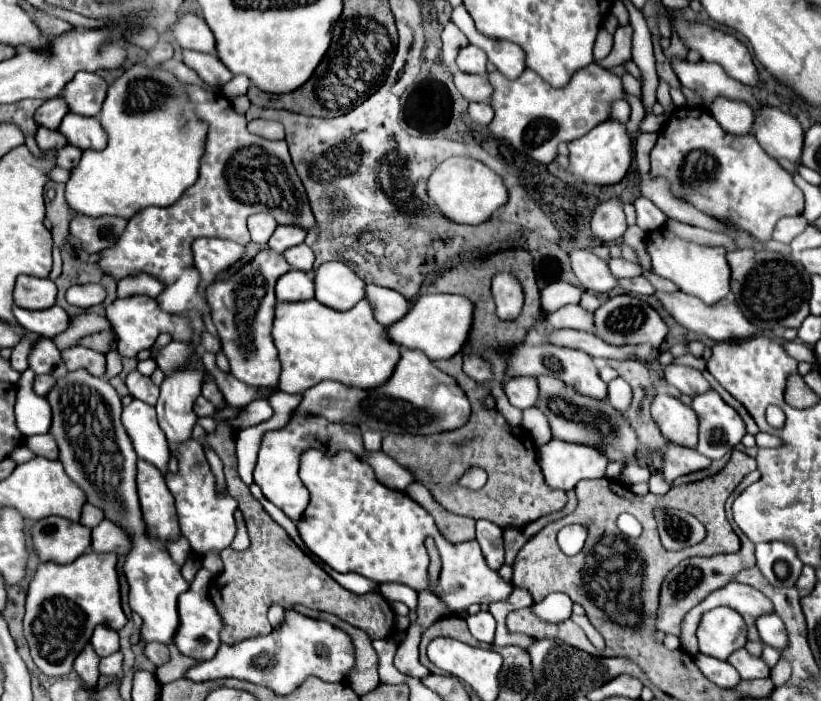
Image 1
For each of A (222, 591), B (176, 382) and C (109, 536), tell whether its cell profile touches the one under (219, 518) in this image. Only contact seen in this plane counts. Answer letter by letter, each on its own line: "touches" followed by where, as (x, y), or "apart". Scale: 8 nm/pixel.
A: touches (233, 498)
B: touches (181, 445)
C: apart

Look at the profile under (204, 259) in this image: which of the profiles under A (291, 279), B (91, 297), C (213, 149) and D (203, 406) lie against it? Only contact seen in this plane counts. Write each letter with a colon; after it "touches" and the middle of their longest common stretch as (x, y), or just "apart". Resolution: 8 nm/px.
A: apart
B: apart
C: touches (211, 237)
D: apart

